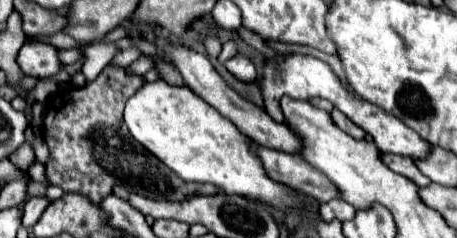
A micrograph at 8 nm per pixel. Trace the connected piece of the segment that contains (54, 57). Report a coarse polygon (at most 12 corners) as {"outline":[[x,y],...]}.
{"outline":[[26,40],[16,62],[26,76],[60,72],[48,42]]}

